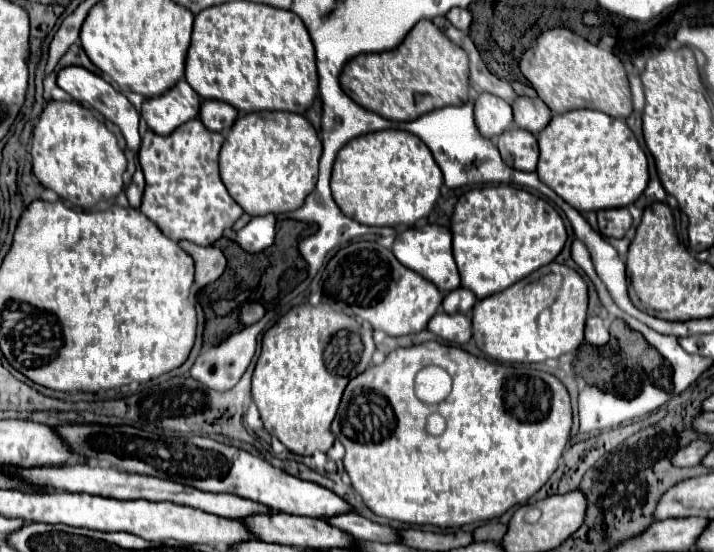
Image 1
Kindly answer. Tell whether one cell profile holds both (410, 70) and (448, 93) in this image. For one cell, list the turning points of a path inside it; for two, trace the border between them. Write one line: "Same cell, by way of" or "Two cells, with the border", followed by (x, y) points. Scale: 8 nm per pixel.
Same cell, by way of (439, 91)

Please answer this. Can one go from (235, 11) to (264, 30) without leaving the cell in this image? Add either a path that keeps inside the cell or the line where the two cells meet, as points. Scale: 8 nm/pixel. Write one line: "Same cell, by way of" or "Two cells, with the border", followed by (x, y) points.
Same cell, by way of (244, 13)

